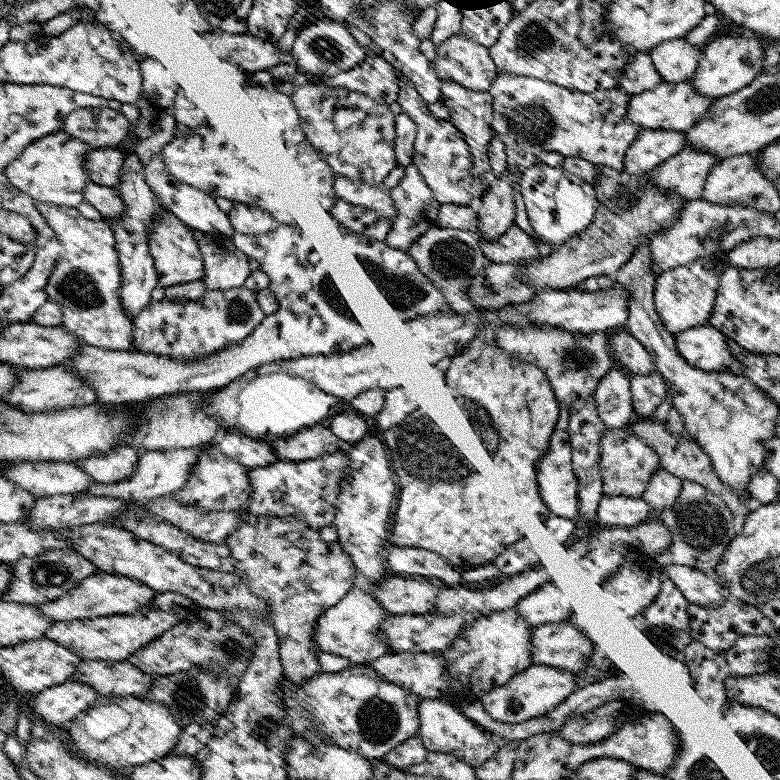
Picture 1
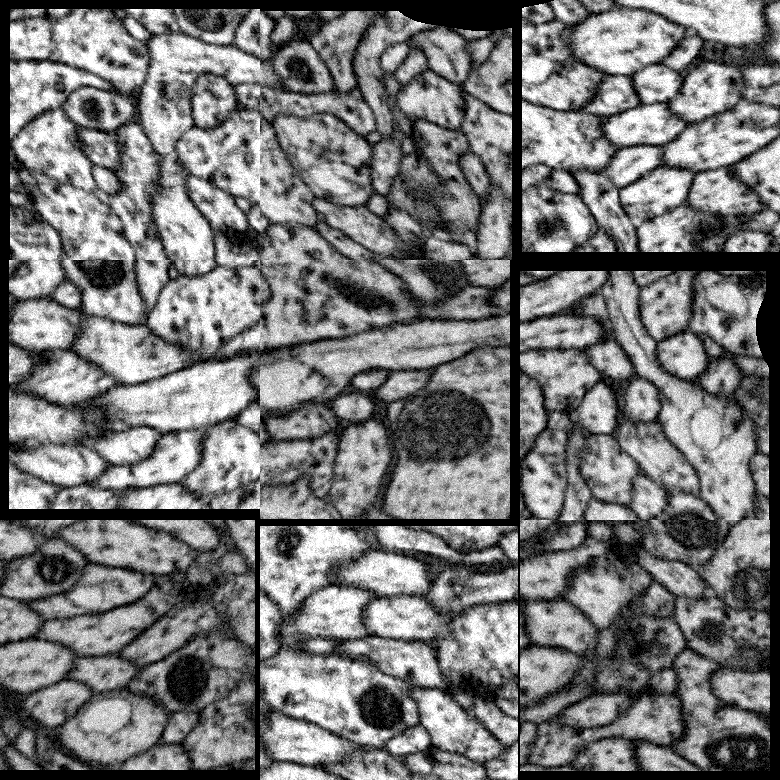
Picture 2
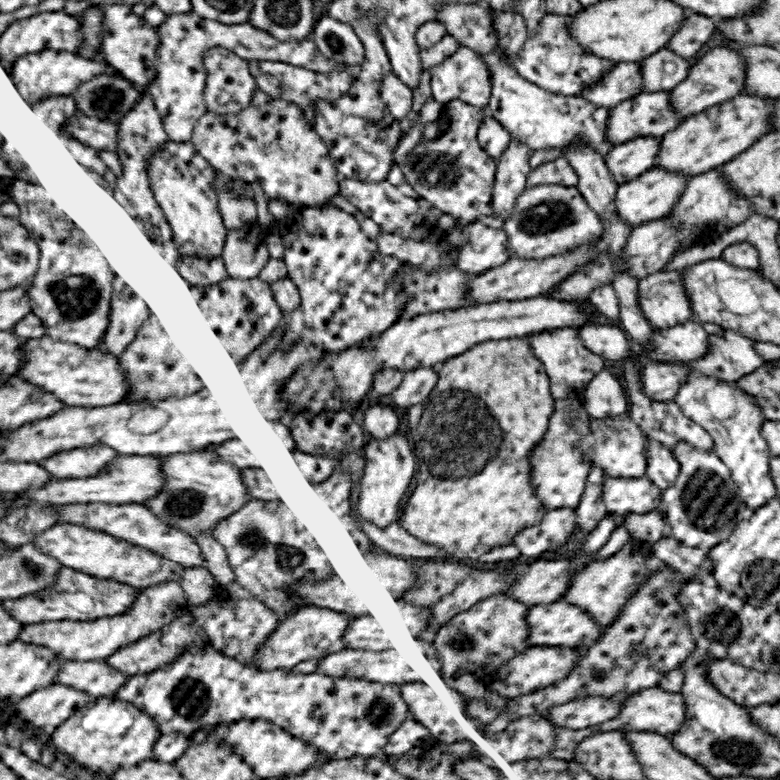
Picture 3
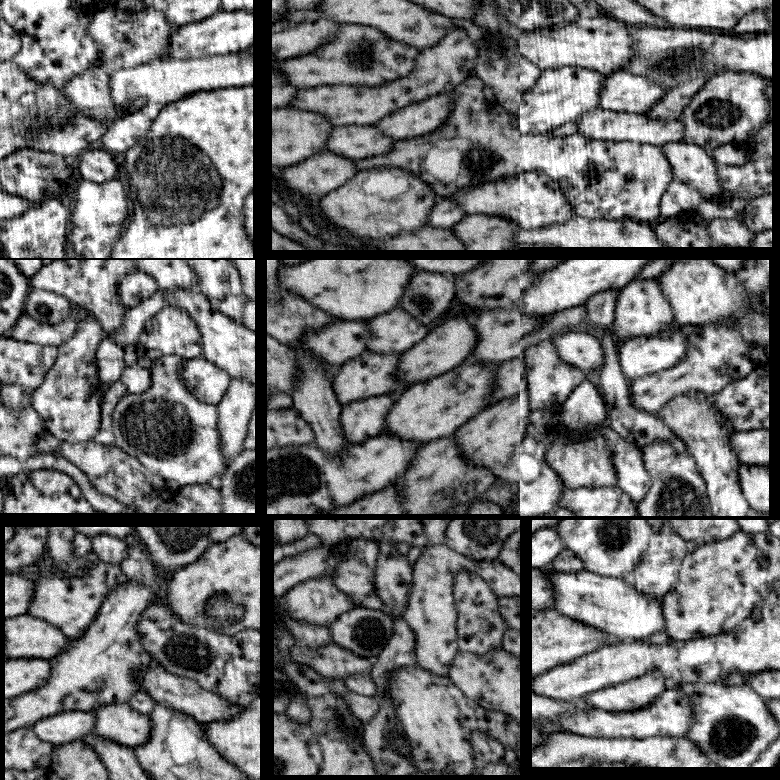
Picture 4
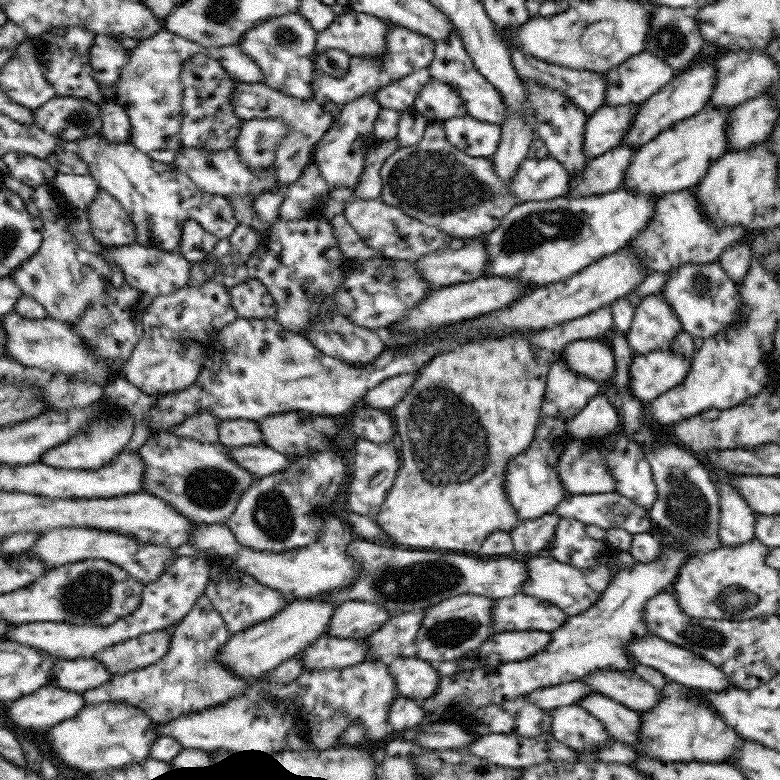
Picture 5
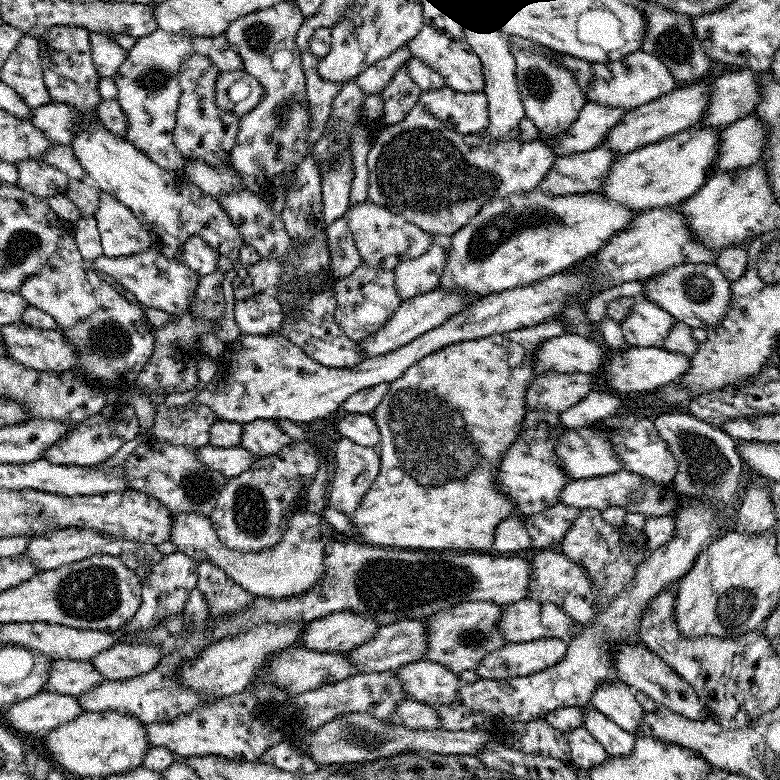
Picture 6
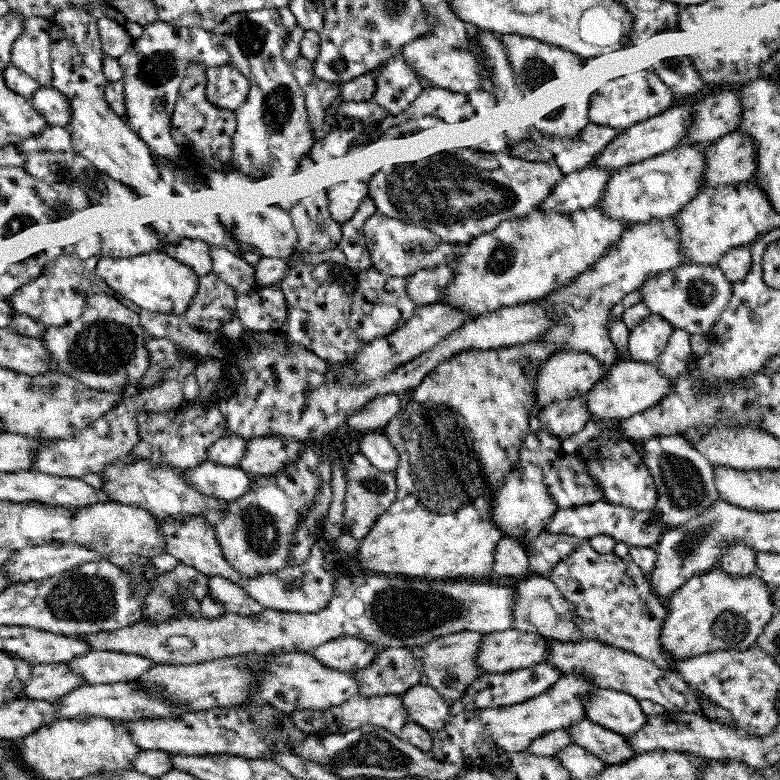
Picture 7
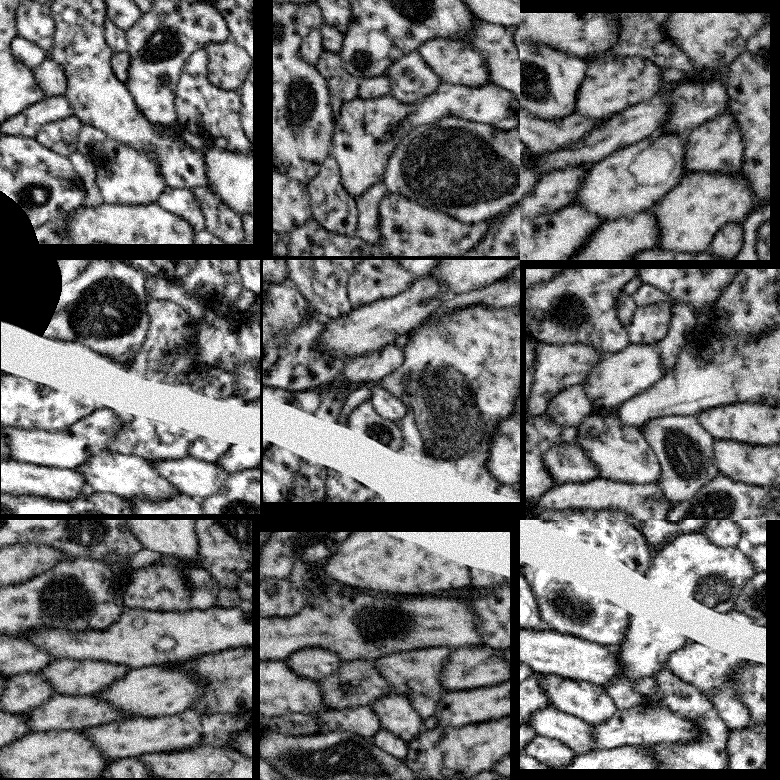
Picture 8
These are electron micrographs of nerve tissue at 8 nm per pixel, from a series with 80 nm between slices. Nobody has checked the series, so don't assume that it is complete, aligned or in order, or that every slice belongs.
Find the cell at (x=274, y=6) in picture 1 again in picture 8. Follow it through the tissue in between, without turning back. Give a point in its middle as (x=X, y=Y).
(x=296, y=113)

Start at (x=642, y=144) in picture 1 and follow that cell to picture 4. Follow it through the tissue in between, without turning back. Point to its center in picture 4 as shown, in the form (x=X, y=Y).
(x=360, y=422)

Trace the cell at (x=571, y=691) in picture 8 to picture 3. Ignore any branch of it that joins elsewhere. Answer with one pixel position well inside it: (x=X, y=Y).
(x=649, y=709)

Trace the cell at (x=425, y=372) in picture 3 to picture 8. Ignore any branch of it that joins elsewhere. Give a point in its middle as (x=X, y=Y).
(x=374, y=367)

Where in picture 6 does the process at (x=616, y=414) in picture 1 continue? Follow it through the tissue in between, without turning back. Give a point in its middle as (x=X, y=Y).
(x=600, y=405)

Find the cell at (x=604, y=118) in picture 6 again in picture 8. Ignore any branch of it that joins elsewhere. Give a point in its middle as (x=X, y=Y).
(x=395, y=6)

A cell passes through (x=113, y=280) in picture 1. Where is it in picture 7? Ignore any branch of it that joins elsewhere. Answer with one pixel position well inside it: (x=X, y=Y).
(x=58, y=297)

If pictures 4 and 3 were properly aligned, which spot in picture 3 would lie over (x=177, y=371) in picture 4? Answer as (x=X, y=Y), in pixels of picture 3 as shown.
(x=463, y=120)

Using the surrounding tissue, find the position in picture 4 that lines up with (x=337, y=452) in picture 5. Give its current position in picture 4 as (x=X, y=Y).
(x=58, y=196)

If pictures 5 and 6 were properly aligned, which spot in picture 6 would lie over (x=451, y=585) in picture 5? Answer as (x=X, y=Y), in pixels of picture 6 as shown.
(x=464, y=587)

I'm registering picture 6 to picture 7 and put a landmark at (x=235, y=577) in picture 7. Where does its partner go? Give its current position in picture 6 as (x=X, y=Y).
(x=221, y=559)

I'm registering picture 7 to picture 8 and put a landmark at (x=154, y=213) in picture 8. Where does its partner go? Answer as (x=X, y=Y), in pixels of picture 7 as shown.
(x=156, y=262)

